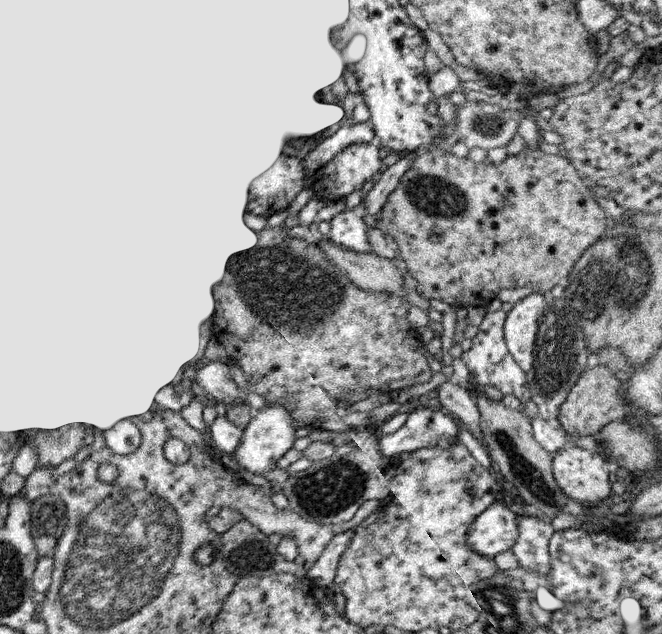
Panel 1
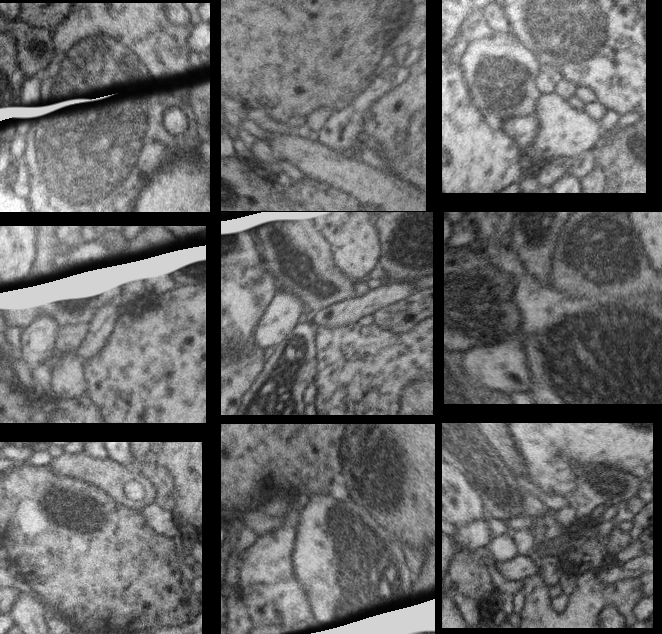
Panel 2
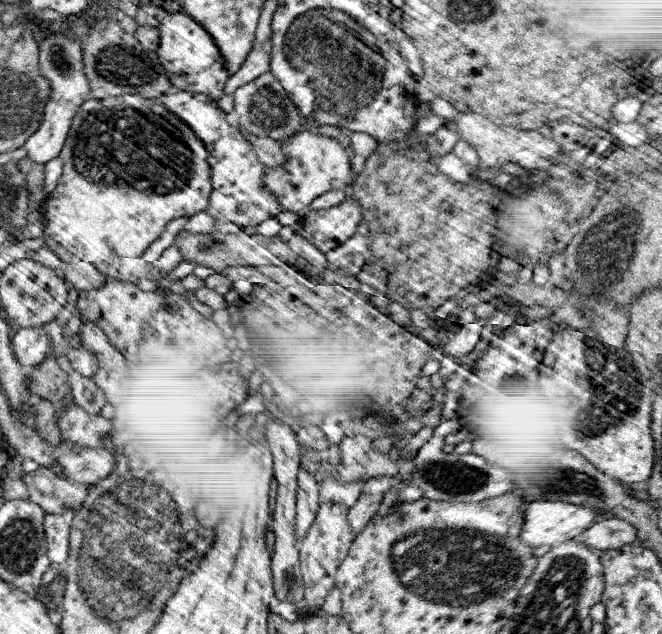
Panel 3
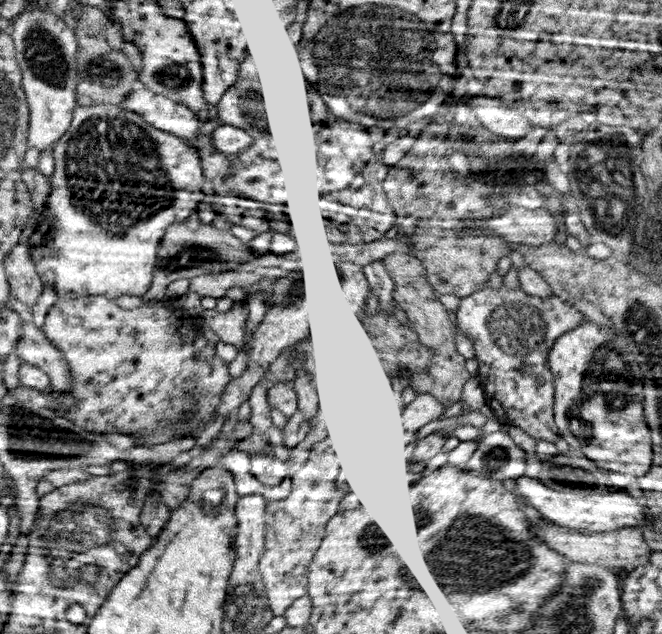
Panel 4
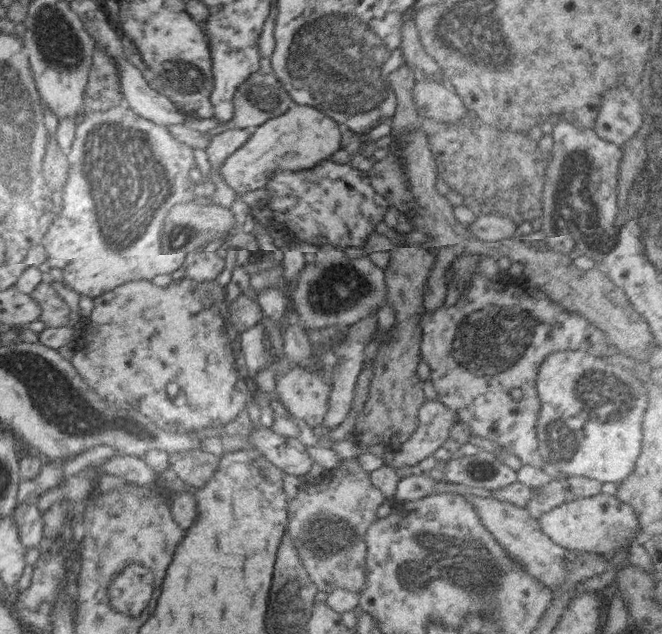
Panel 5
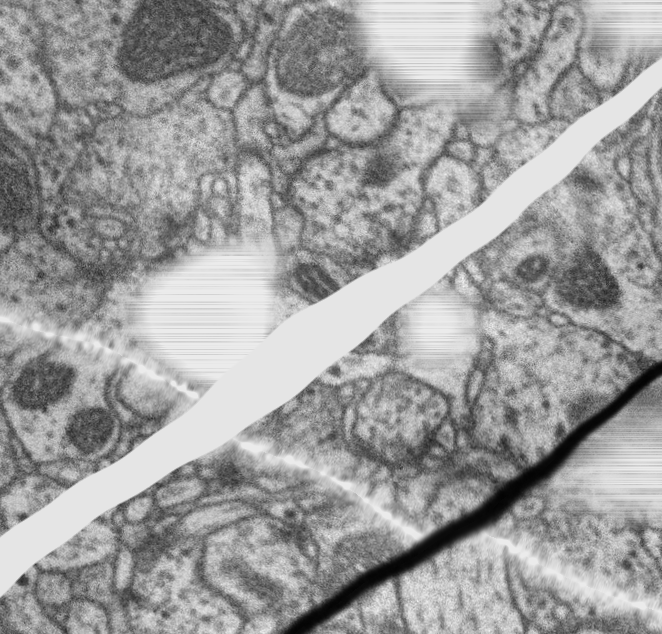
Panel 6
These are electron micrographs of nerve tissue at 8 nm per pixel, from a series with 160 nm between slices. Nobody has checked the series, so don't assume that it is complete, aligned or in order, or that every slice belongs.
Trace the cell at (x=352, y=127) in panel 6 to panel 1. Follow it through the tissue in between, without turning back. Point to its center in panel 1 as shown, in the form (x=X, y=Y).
(x=352, y=167)

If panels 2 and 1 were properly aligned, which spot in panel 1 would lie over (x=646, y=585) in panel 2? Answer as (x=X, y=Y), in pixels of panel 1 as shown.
(x=218, y=402)

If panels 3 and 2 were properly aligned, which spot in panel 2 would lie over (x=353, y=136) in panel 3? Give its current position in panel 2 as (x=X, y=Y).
(x=582, y=93)

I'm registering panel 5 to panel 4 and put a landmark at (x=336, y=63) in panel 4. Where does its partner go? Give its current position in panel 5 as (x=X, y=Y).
(x=305, y=72)

